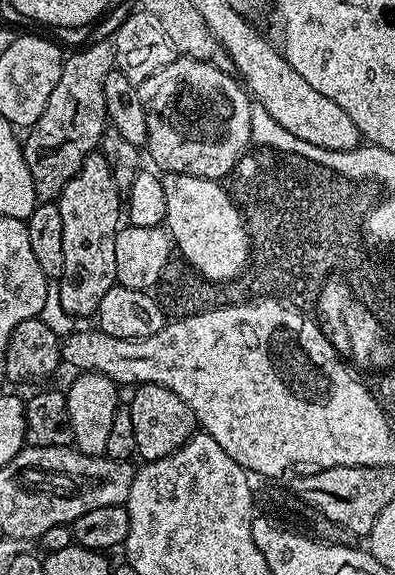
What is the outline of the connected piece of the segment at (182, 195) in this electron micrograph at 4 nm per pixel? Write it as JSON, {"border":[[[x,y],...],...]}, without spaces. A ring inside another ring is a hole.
{"border":[[[164,173],[166,187],[166,228],[170,241],[178,250],[179,256],[207,281],[234,281],[249,268],[252,256],[252,242],[249,240],[245,218],[233,196],[220,181],[202,179],[198,175]]]}

